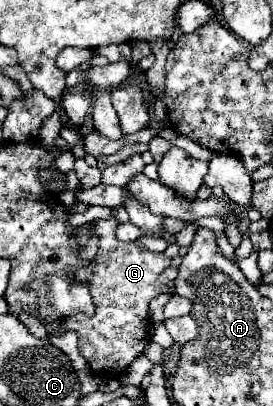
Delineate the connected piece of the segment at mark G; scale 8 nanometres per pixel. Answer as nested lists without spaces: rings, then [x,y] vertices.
[[[115,216],[107,220],[95,220],[91,226],[79,228],[73,238],[79,246],[85,246],[91,238],[99,240],[95,260],[75,272],[77,282],[87,282],[95,314],[87,316],[77,312],[61,322],[61,330],[73,330],[79,336],[79,352],[91,366],[91,370],[101,378],[119,378],[133,360],[137,360],[151,340],[151,320],[149,302],[167,292],[167,286],[159,282],[161,272],[171,264],[165,252],[153,252],[139,246],[137,240],[121,242],[115,236],[119,220]]]

